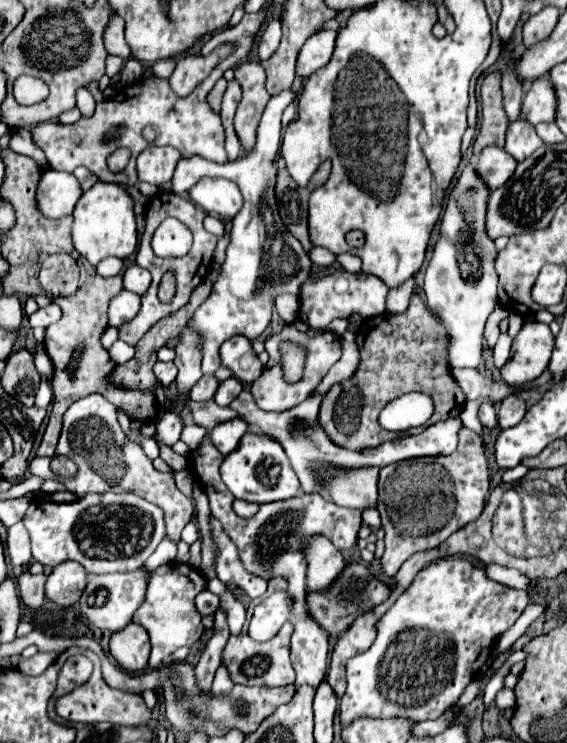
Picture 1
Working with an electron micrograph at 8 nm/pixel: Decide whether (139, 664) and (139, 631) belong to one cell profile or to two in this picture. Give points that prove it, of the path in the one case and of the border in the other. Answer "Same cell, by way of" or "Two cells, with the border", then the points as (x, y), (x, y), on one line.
Same cell, by way of (138, 654)

